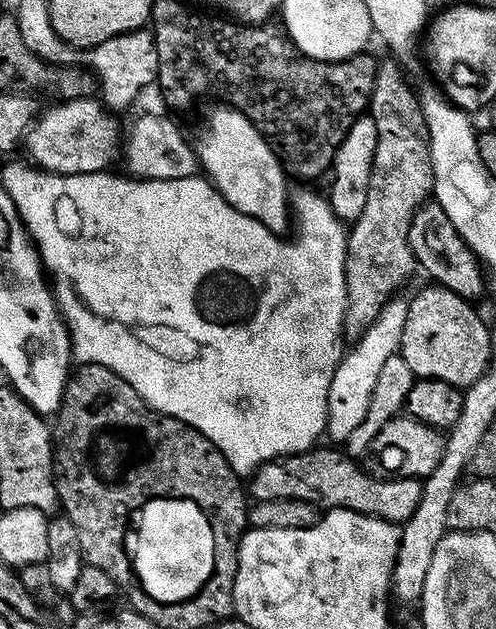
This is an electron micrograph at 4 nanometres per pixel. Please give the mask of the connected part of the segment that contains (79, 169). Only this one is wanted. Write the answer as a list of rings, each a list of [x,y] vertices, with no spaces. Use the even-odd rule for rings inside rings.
[[[84,98],[56,102],[47,112],[40,114],[31,124],[30,131],[25,136],[26,158],[34,166],[52,171],[55,175],[80,175],[94,171],[108,170],[111,162],[118,160],[121,155],[121,127],[114,114],[98,98]]]

